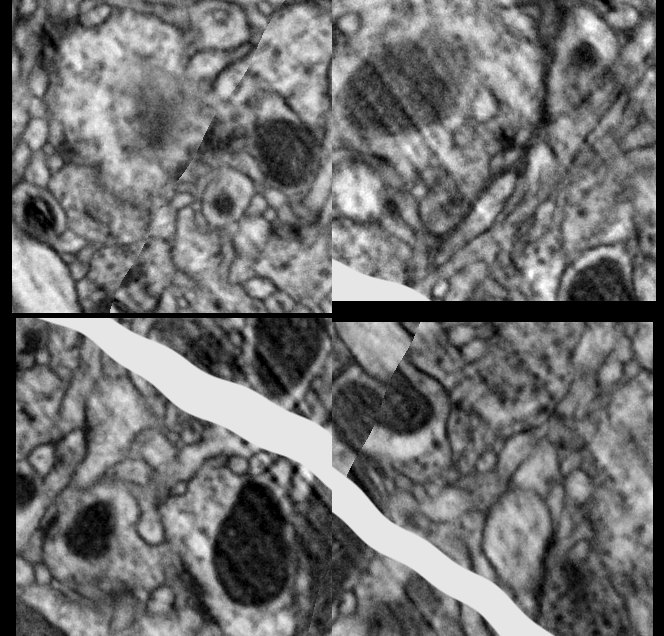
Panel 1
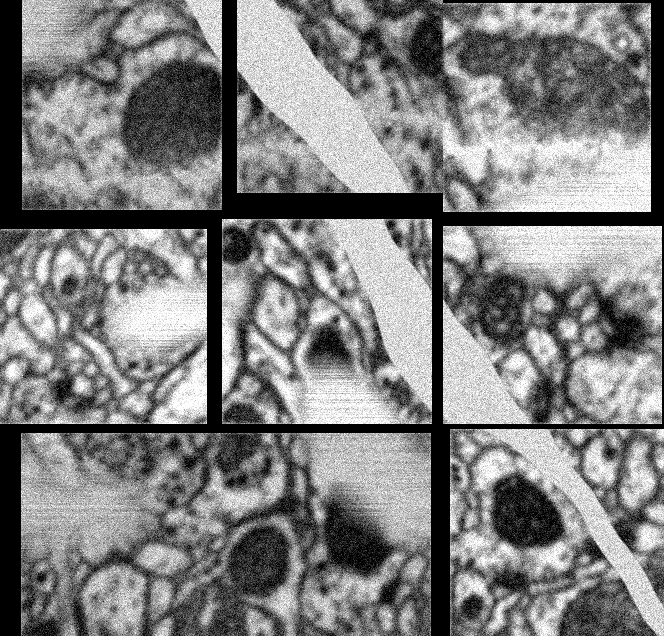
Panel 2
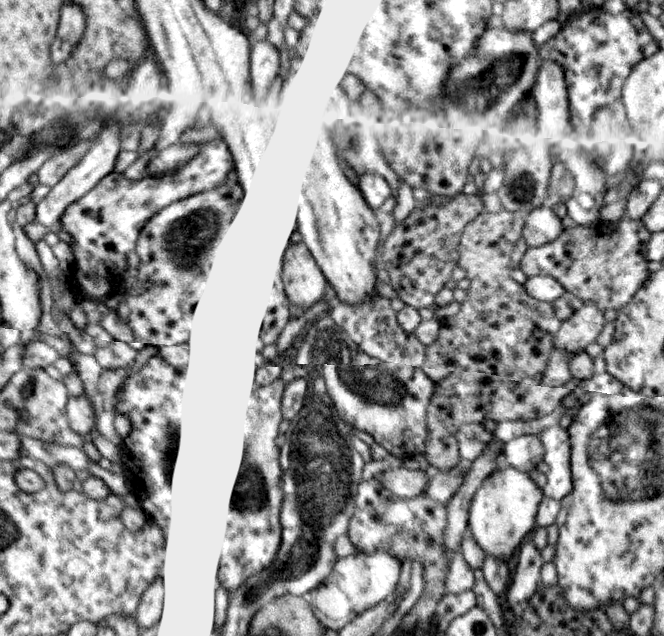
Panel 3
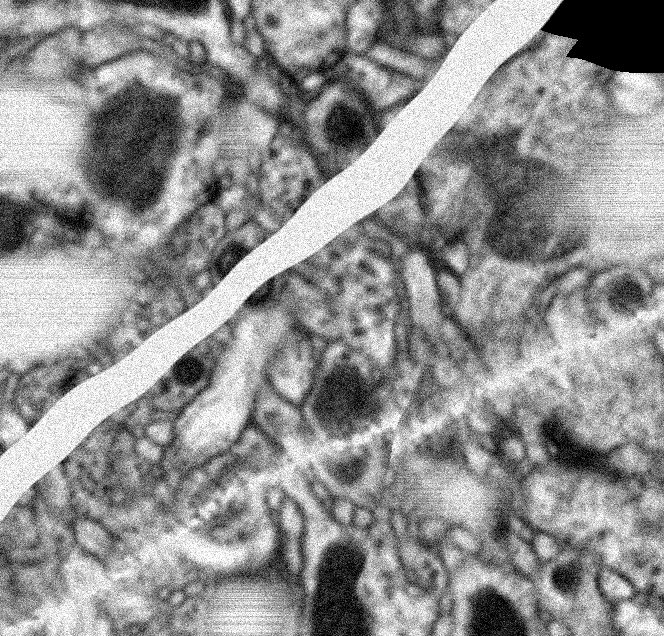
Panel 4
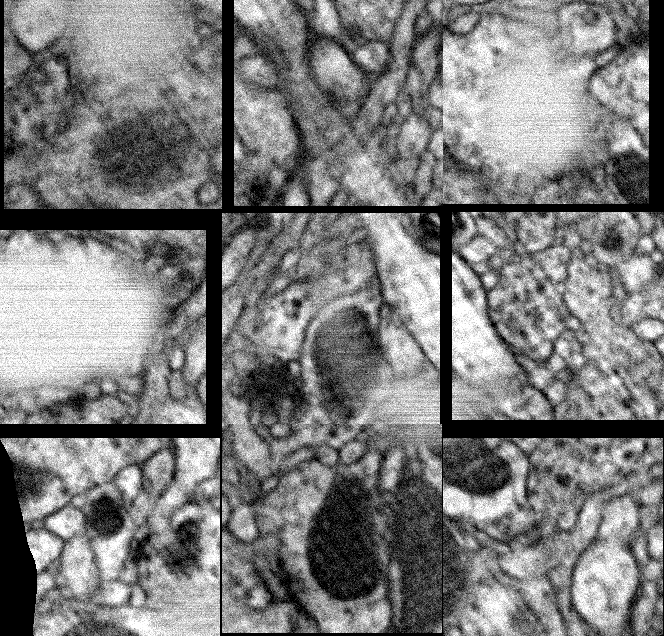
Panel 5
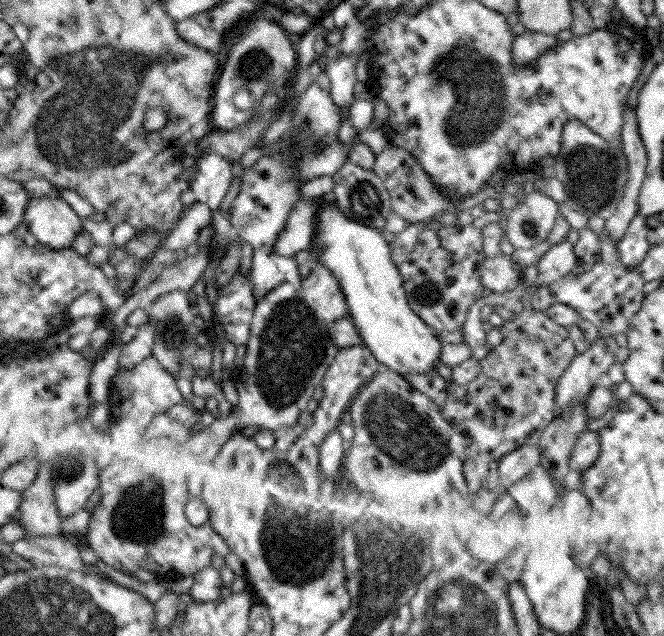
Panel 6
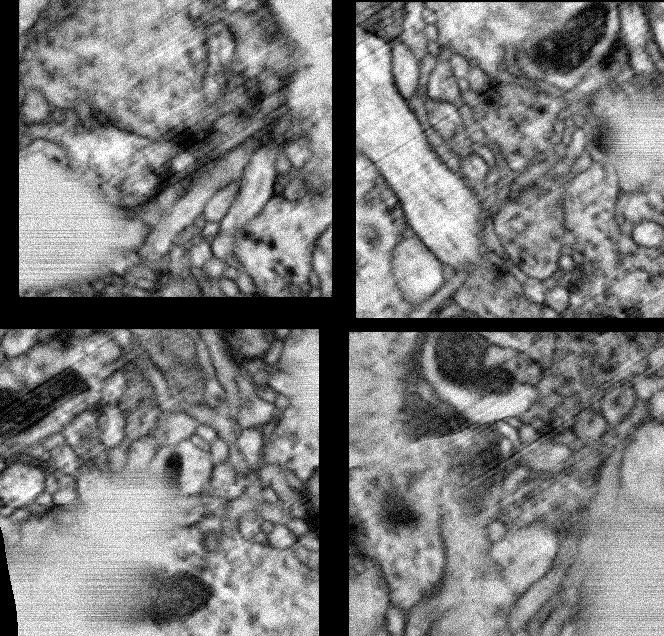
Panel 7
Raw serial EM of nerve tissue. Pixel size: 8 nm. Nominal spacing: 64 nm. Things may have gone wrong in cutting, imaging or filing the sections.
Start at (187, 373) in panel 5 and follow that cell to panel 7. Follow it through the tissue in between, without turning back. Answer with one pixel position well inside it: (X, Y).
(258, 184)

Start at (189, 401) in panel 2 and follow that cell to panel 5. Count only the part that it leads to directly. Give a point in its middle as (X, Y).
(433, 296)

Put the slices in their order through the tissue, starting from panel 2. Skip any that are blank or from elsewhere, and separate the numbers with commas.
2, 4, 6, 1, 5, 3, 7

